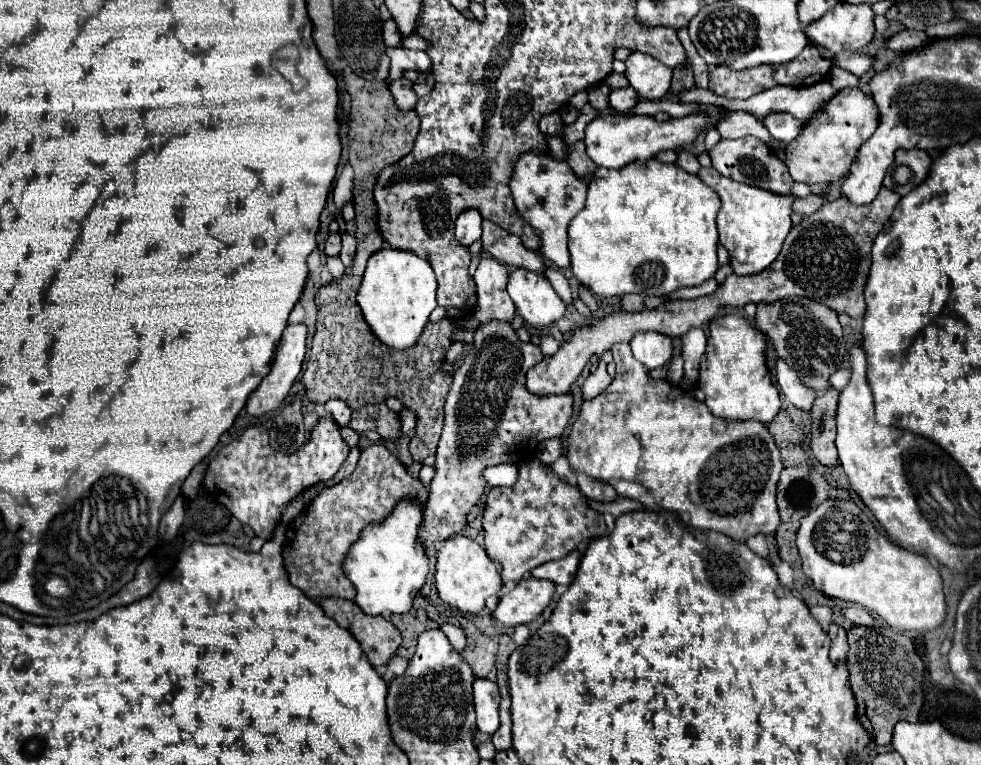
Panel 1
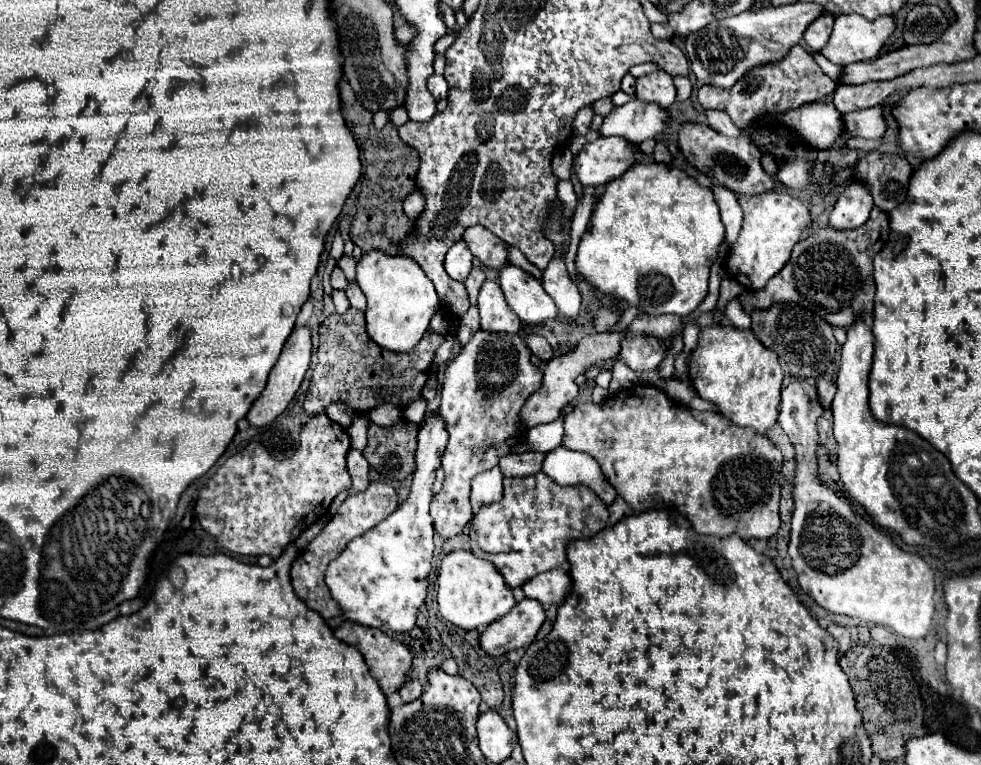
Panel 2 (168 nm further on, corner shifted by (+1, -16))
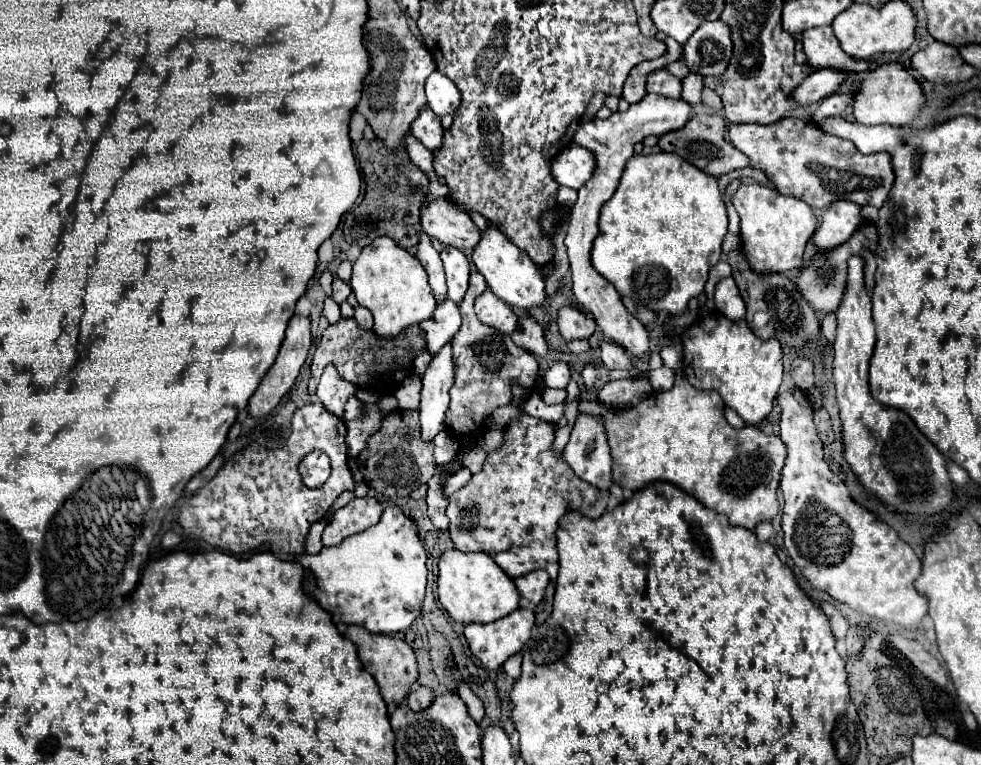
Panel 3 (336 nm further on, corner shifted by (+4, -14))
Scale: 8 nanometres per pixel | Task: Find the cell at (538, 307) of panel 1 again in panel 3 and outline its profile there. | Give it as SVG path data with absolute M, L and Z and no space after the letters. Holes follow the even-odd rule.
M493 224L487 228L487 232L481 234L481 242L473 250L473 264L485 276L485 282L493 290L493 294L507 302L509 306L531 310L547 300L545 282L535 262L531 262L531 258L523 250L519 250L505 234L501 234Z

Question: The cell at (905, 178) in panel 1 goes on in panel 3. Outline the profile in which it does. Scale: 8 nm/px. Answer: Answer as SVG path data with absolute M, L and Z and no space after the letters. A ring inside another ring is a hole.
M783 118L779 122L773 122L769 126L753 126L753 124L731 124L729 126L729 138L731 144L747 154L751 158L751 168L761 168L767 172L767 178L775 184L777 192L795 196L803 202L807 202L811 208L827 208L829 204L837 200L851 200L859 206L875 206L881 208L895 182L891 156L887 152L875 152L875 154L861 154L857 146L849 140L841 140L837 136L829 136L821 132L815 124L803 122L799 118Z

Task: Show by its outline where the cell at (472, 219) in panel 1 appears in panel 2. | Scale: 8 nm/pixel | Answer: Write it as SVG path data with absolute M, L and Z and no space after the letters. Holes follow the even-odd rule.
M462 240L456 242L444 258L444 268L446 268L448 276L456 282L464 282L472 270L472 258L474 256L472 256L472 252L468 252L466 244Z

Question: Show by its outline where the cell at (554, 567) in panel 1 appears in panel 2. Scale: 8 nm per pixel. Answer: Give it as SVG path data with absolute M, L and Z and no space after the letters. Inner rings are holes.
M562 568L548 570L528 580L522 590L526 598L538 600L540 604L560 604L570 592L570 576Z

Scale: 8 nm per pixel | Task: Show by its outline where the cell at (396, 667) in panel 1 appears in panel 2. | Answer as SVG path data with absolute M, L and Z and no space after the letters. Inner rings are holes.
M408 680L402 690L400 690L400 696L404 702L412 702L412 700L418 700L424 692L424 686L418 682L418 680Z

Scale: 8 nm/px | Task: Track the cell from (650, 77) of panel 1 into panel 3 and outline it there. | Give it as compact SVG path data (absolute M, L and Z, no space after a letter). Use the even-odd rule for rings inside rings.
M665 68L649 74L645 88L647 88L647 92L661 94L661 96L667 96L667 98L681 98L681 80L675 78Z

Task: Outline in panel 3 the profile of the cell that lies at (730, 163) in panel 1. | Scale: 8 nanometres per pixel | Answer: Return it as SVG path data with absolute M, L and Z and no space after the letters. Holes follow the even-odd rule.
M697 114L681 130L673 130L673 132L661 136L659 148L663 152L669 152L669 154L679 154L689 164L697 166L699 170L703 170L709 176L731 174L735 170L747 168L749 158L745 158L745 154L741 154L731 142L727 142L725 134L721 134L721 130L725 130L725 118L723 116L719 116L719 114Z

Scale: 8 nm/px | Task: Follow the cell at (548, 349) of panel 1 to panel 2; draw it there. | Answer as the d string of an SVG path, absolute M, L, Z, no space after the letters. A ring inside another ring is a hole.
M526 334L526 336L524 336L524 342L526 342L526 346L532 350L532 354L538 356L542 362L548 362L548 360L552 358L552 348L550 348L550 344L546 342L544 336Z

